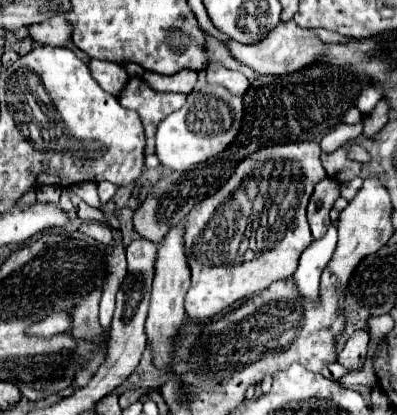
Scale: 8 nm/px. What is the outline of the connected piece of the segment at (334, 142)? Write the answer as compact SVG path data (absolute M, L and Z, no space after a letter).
M365 116L361 118L361 122L357 122L357 124L353 124L353 126L339 124L333 132L329 132L329 134L321 140L321 148L323 148L323 150L333 150L333 148L339 148L339 146L347 144L349 140L355 140L355 138L363 132L363 120L365 120Z

